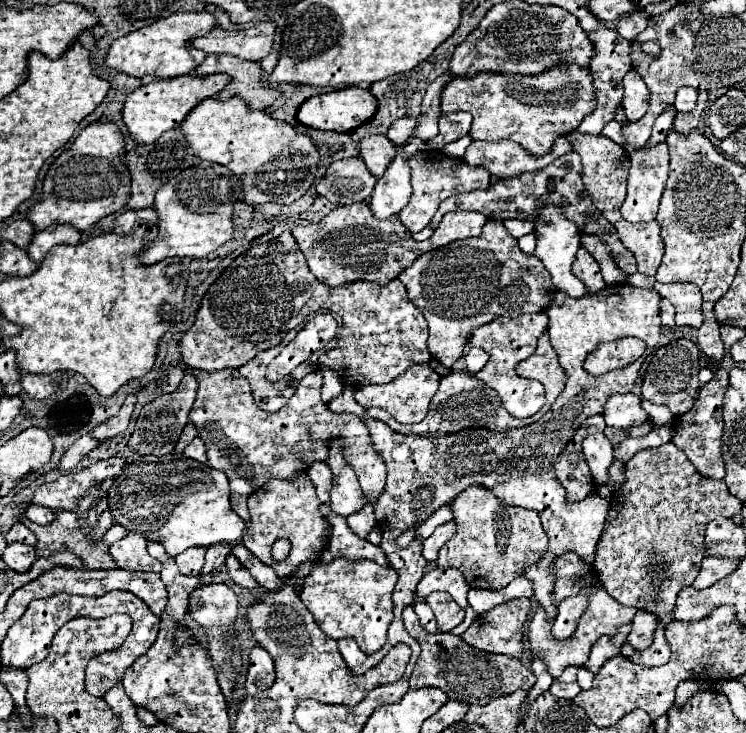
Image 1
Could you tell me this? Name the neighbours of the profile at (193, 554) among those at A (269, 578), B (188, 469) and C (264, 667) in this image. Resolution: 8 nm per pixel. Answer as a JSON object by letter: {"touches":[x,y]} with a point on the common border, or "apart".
{"A":"apart","B":{"touches":[188,548]},"C":"apart"}

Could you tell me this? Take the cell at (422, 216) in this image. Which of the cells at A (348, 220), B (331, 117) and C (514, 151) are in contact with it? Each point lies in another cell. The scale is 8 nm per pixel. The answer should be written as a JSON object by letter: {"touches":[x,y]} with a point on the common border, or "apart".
{"A":{"touches":[403,224]},"B":"apart","C":{"touches":[479,165]}}

